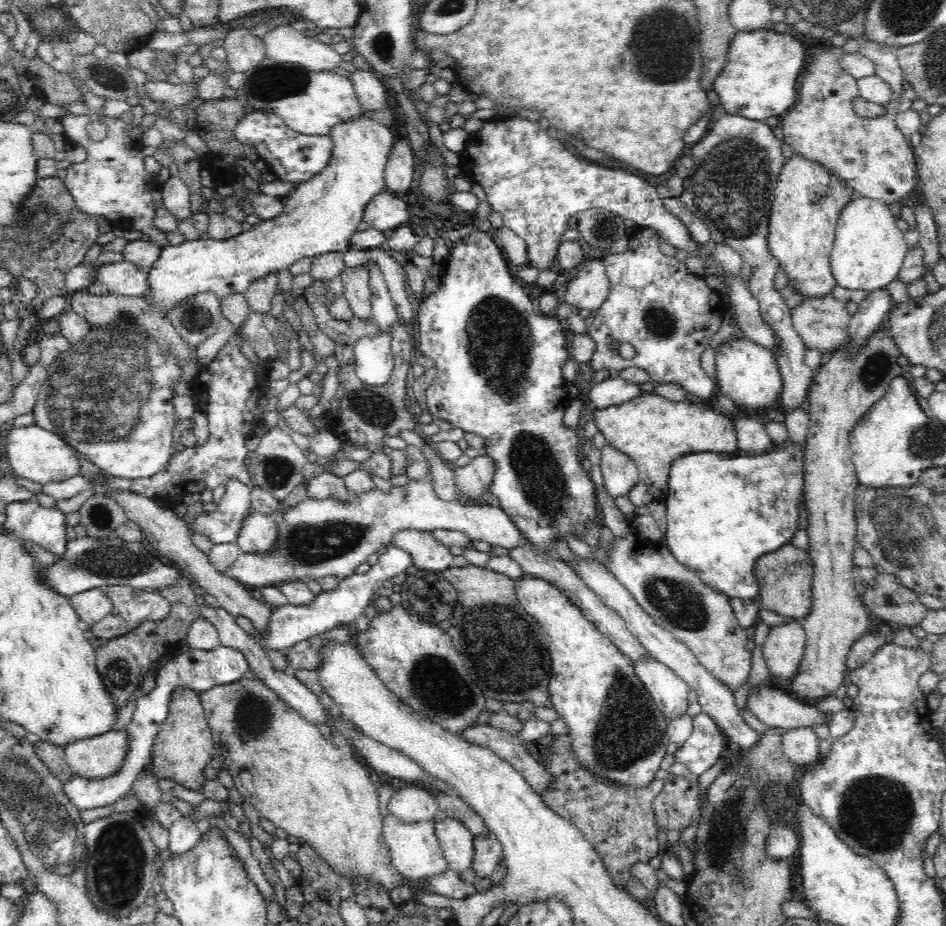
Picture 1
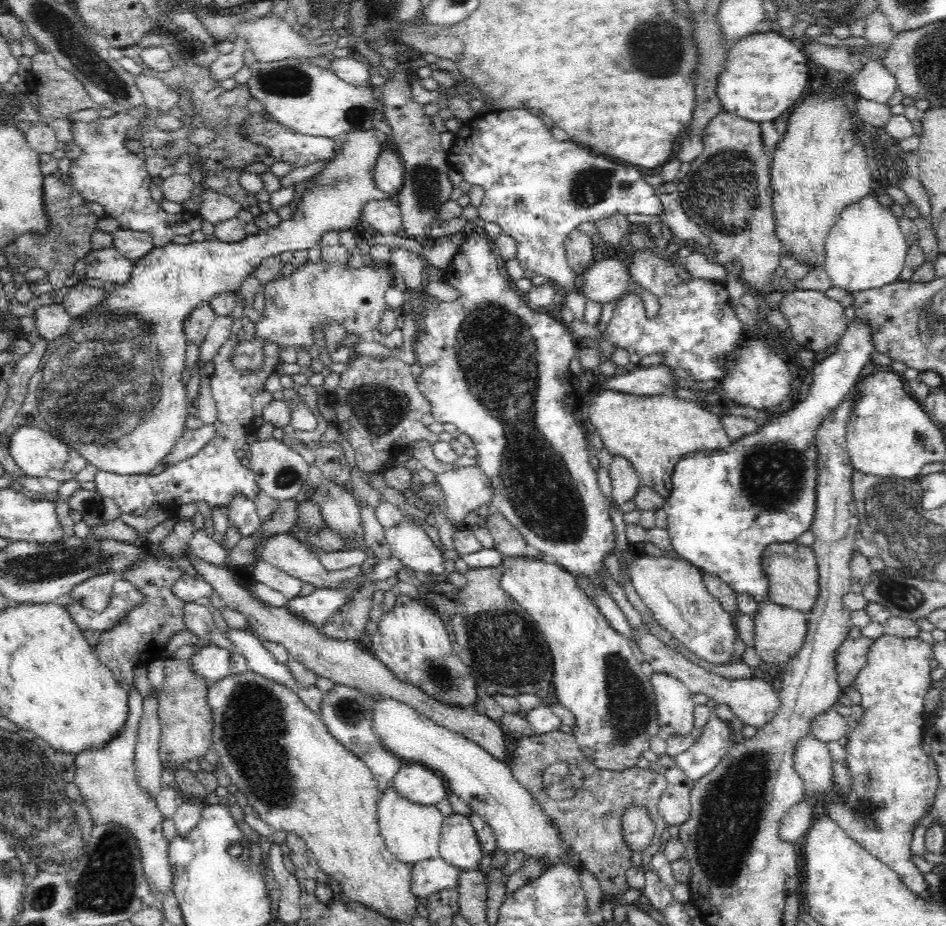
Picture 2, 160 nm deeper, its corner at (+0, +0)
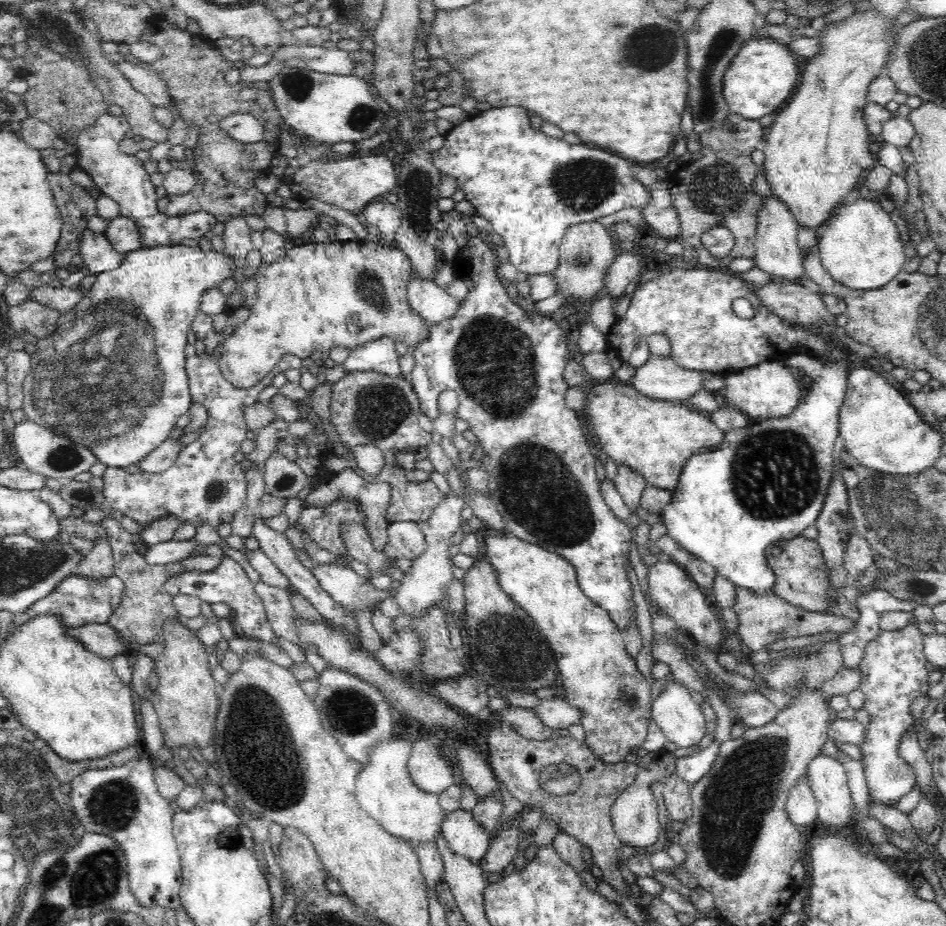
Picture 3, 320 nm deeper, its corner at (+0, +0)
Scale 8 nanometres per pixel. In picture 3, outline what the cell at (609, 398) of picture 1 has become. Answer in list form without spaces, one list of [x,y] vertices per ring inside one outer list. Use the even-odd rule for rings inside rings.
[[[652,355],[646,364],[636,369],[632,380],[628,380],[627,384],[646,396],[681,402],[704,389],[704,380],[704,372],[683,369],[668,356]]]

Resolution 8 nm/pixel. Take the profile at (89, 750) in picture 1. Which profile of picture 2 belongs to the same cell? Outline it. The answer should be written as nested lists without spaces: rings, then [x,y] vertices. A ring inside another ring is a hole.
[[[135,686],[129,692],[129,714],[124,728],[118,732],[102,748],[82,750],[76,754],[77,765],[74,783],[78,785],[83,804],[91,816],[91,822],[114,822],[128,827],[132,835],[137,839],[141,849],[141,862],[144,865],[145,874],[148,875],[149,889],[157,890],[159,901],[165,896],[170,896],[171,890],[171,866],[167,862],[167,850],[169,843],[162,831],[162,821],[165,819],[158,808],[156,799],[146,793],[142,787],[136,784],[135,746],[137,743],[138,727],[143,713],[143,698]]]

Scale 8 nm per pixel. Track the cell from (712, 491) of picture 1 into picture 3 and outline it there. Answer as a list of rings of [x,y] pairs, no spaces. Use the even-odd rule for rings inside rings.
[[[792,354],[784,359],[790,368],[802,368],[814,378],[808,398],[804,398],[788,415],[766,418],[746,428],[729,430],[716,449],[691,456],[683,464],[679,482],[662,519],[667,534],[683,550],[699,561],[714,567],[736,587],[757,595],[771,595],[775,583],[774,571],[766,566],[765,551],[775,541],[791,540],[815,523],[831,486],[833,455],[840,448],[839,414],[848,381],[848,362],[830,360],[814,364],[810,354]]]

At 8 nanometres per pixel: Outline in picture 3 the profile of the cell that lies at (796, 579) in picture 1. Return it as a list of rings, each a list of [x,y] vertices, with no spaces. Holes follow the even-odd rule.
[[[804,536],[772,542],[765,551],[766,566],[775,574],[773,591],[783,601],[809,612],[822,613],[827,606],[827,568],[816,540]]]

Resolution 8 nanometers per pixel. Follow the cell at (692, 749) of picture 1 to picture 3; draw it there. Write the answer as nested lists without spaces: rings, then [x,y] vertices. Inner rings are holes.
[[[712,742],[708,748],[699,748],[696,753],[677,758],[677,775],[680,780],[688,784],[696,784],[708,771],[711,770],[721,746],[718,742]]]

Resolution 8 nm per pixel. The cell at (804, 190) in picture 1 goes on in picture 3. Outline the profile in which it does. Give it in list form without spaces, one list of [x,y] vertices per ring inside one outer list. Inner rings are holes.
[[[872,7],[866,12],[855,12],[839,24],[828,24],[818,37],[820,48],[816,56],[808,58],[808,64],[802,66],[802,80],[794,96],[776,113],[772,126],[766,129],[768,135],[761,145],[765,154],[762,169],[765,170],[772,196],[785,204],[791,218],[800,226],[818,228],[826,218],[830,218],[832,206],[841,206],[844,196],[856,188],[858,176],[872,168],[870,134],[863,110],[868,103],[868,86],[884,72],[887,52],[896,44],[896,36],[887,31],[891,29],[894,29],[894,20],[881,16]]]

